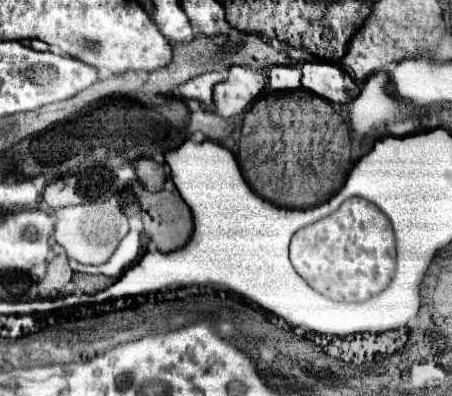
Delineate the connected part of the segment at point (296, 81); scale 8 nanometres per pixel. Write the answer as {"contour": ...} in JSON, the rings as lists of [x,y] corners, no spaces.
{"contour":[[[280,65],[268,71],[268,87],[272,91],[286,91],[300,87],[300,67]]]}

